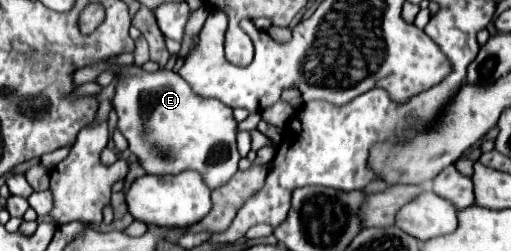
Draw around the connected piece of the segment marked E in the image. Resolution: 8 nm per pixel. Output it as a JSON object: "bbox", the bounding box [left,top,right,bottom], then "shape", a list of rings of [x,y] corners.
{"bbox":[112,66,242,190],"shape":[[[114,66],[112,70],[120,76],[112,100],[118,114],[116,128],[128,140],[130,152],[138,158],[146,174],[174,176],[194,170],[210,190],[216,190],[238,172],[242,158],[236,148],[238,122],[230,106],[214,98],[198,96],[188,82],[172,70],[146,72],[140,66]]]}

